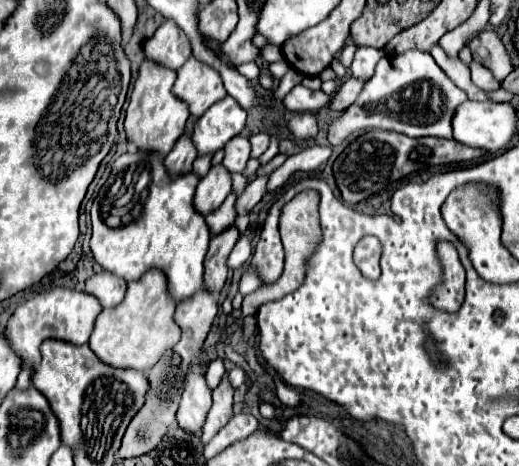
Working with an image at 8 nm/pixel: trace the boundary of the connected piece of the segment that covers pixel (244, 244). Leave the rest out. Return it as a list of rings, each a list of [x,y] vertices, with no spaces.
[[[241,235],[241,237],[239,237],[235,249],[231,251],[231,255],[229,255],[229,259],[227,259],[227,265],[229,265],[231,269],[237,269],[237,267],[245,265],[245,263],[251,259],[251,255],[253,255],[253,245],[251,245],[251,243],[253,243],[253,241],[251,241],[247,235]]]

